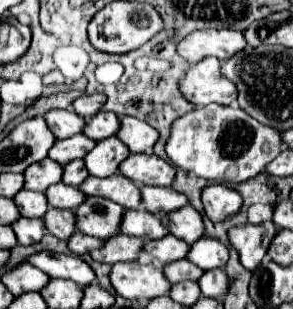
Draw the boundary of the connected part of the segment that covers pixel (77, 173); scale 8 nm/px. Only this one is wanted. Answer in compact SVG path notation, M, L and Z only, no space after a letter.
M77 159L77 161L73 161L73 163L67 163L67 165L63 167L63 171L65 171L63 183L73 185L73 187L79 187L79 185L89 177L89 171L85 169L83 159Z

